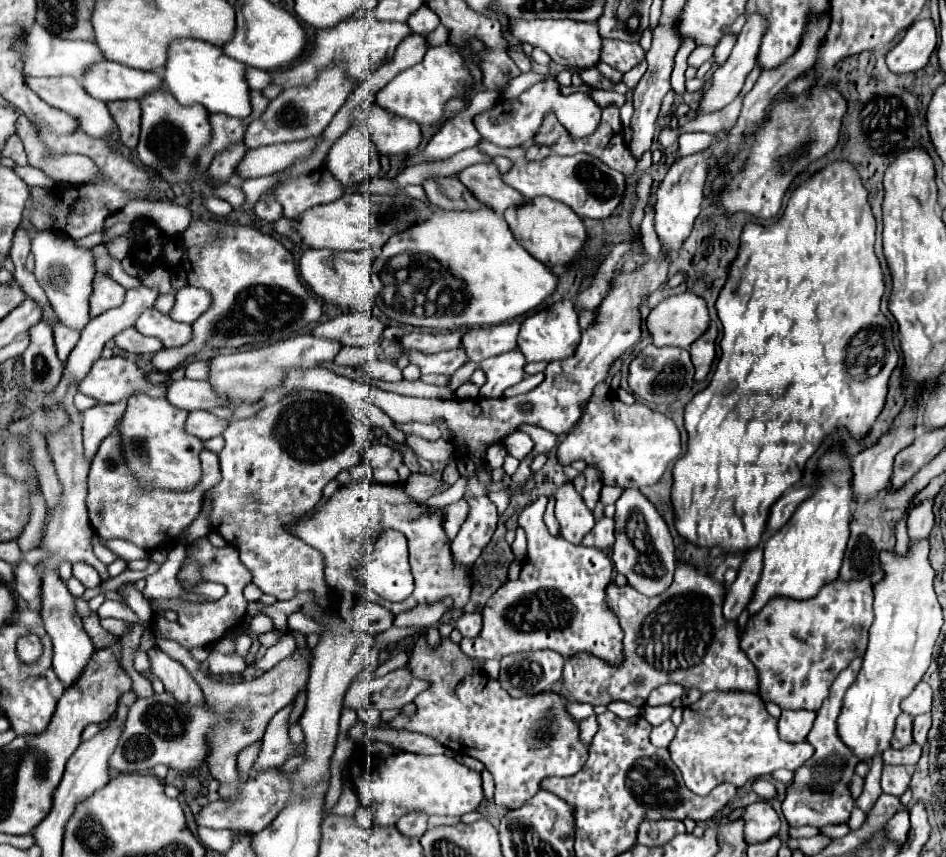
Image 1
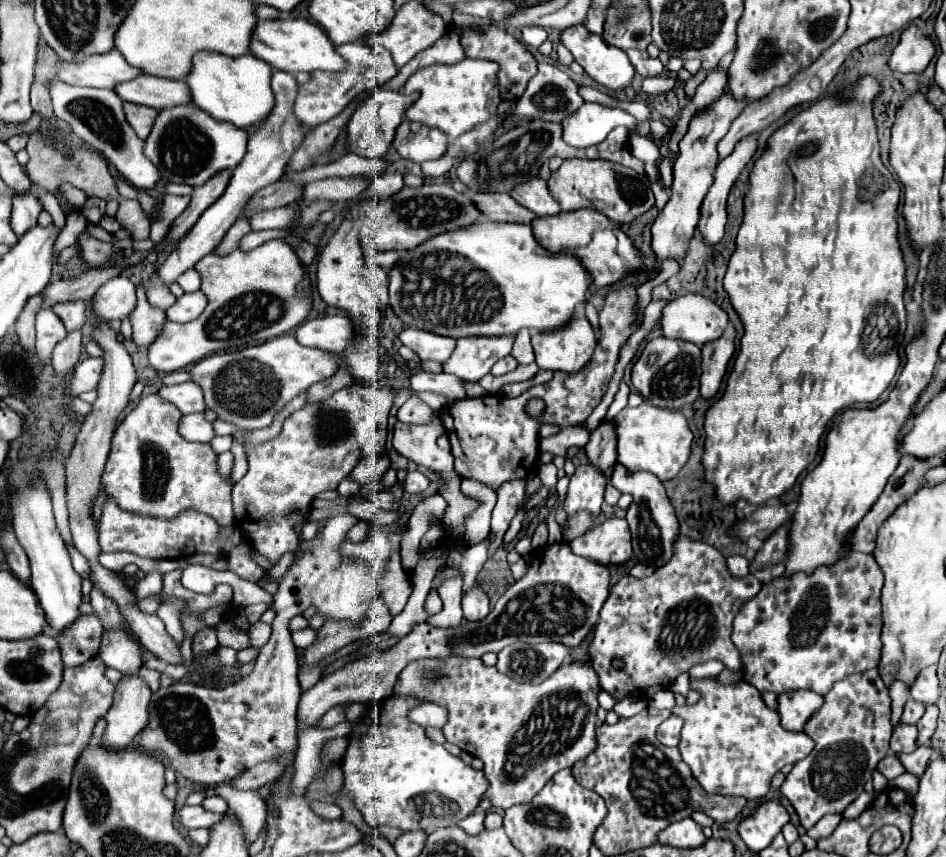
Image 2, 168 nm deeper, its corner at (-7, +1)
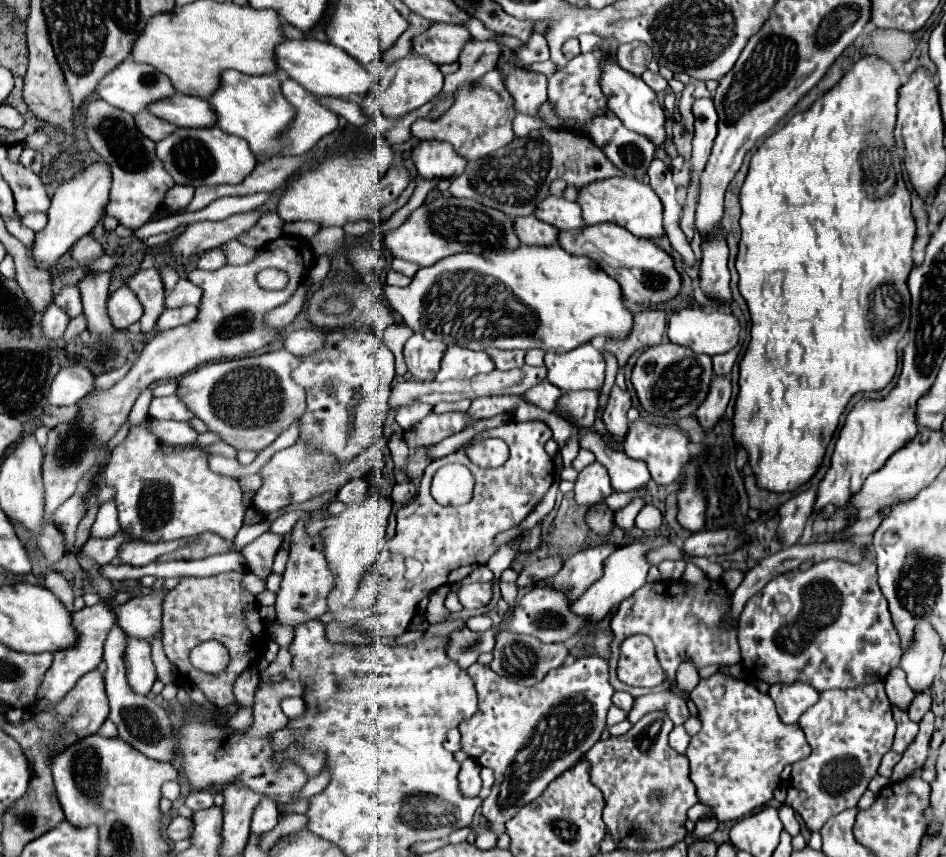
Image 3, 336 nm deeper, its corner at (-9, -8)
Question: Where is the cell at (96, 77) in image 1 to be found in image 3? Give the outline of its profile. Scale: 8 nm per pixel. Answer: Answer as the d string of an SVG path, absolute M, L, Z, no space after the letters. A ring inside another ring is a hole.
M177 92L175 96L169 96L167 100L159 100L147 106L147 110L153 116L159 116L161 120L167 120L183 128L215 126L215 114L209 108L209 102L197 96L187 96Z

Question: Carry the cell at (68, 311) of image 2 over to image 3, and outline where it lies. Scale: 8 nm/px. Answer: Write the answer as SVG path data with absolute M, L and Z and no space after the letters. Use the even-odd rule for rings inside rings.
M67 286L67 288L63 288L63 290L55 296L53 302L59 304L59 308L63 308L69 318L75 318L75 316L83 314L81 294L79 294L79 288L77 288L77 286Z

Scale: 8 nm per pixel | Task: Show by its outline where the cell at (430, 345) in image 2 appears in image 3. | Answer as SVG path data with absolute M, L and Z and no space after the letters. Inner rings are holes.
M415 332L403 346L403 356L409 372L417 380L435 380L439 364L447 346L443 342L429 342Z

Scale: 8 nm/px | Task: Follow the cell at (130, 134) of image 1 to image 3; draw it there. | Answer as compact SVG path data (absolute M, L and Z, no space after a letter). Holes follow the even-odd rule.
M147 110L135 114L133 118L135 118L135 124L137 124L139 132L143 132L143 134L145 134L149 140L153 140L153 142L159 142L159 140L163 140L165 136L169 136L171 132L175 132L175 124L169 124L169 122L157 118L157 116L153 116L153 114L149 114Z

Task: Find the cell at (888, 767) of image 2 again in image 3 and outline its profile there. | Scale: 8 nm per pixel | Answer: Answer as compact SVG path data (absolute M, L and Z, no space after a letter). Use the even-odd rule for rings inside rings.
M887 752L887 754L883 756L883 760L881 760L879 774L885 776L885 778L889 778L891 772L893 772L893 768L895 768L895 764L897 764L899 760L901 760L901 754L897 754L897 752Z

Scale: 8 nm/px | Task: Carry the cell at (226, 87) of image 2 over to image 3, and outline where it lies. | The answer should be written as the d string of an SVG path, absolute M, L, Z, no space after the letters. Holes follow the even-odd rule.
M223 70L219 88L209 96L209 104L217 116L217 126L233 136L239 136L249 142L253 154L269 152L277 146L277 136L287 128L295 110L283 98L279 88L279 74L261 74L261 76L247 76L237 70Z

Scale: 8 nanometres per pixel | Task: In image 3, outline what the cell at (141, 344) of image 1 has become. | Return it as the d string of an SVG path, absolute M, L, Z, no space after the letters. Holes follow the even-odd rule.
M155 268L149 270L139 270L135 276L131 276L127 280L127 286L137 294L139 302L145 308L145 314L141 316L141 332L143 334L151 334L155 332L155 324L159 320L159 316L165 310L163 298L165 298L165 290L163 290L163 282L161 276Z

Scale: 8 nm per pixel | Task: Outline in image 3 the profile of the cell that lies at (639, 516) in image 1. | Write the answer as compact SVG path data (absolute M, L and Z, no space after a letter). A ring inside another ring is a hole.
M589 432L581 438L581 448L591 450L597 456L597 462L601 462L611 478L611 486L617 492L633 492L641 490L649 484L651 474L641 460L633 460L625 456L621 448L611 444L605 436L599 436L595 432Z

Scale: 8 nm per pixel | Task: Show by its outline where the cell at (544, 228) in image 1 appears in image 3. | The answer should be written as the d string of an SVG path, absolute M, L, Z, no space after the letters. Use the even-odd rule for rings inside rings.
M595 224L577 228L575 232L559 232L559 246L569 254L583 254L595 260L607 276L617 280L623 298L641 306L655 306L671 300L681 286L681 276L673 266L673 258L657 248L651 240L637 238L617 224Z

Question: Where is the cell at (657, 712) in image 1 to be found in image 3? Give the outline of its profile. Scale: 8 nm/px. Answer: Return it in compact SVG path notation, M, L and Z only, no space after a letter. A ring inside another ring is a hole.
M717 672L699 680L689 698L695 702L703 722L687 746L691 780L697 786L699 802L713 808L719 822L739 820L767 804L773 798L773 788L777 788L783 768L811 754L799 724L785 726L769 694L761 694L749 682Z

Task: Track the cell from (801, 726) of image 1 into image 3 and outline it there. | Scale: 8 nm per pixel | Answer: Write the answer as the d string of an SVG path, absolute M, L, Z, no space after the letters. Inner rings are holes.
M773 684L769 688L769 696L775 700L777 714L783 720L783 724L797 724L799 716L819 700L819 692L811 688L809 684L793 684L793 686L783 686L783 684Z

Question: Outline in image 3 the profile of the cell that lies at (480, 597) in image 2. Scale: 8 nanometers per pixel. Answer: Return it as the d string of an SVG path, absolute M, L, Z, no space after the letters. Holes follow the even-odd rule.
M495 578L489 582L473 582L473 584L463 586L459 590L459 600L463 608L477 610L477 608L489 606L493 600L493 586L495 586Z

